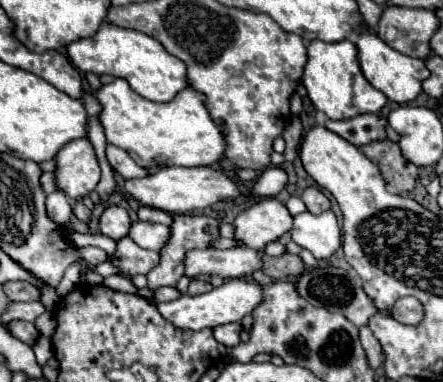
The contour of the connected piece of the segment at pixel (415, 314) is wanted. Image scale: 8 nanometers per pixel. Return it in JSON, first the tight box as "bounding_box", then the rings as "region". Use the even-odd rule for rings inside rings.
{"bounding_box":[392,296,422,324],"region":[[[408,296],[408,298],[402,298],[394,308],[392,308],[392,314],[396,320],[404,322],[404,324],[418,324],[422,320],[422,304]]]}

